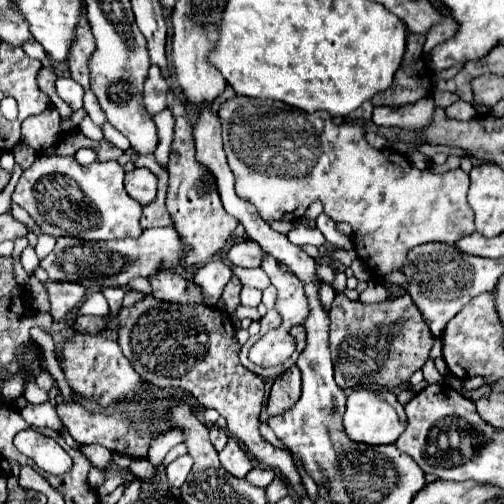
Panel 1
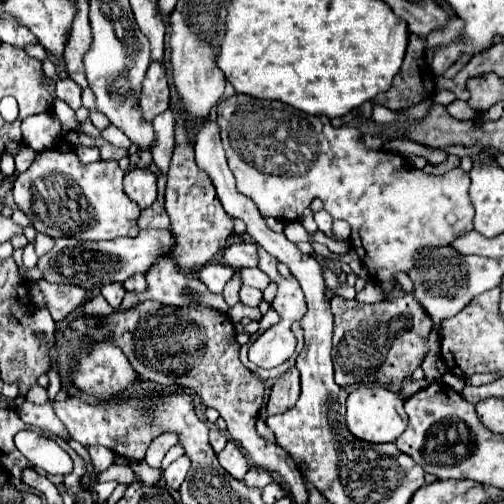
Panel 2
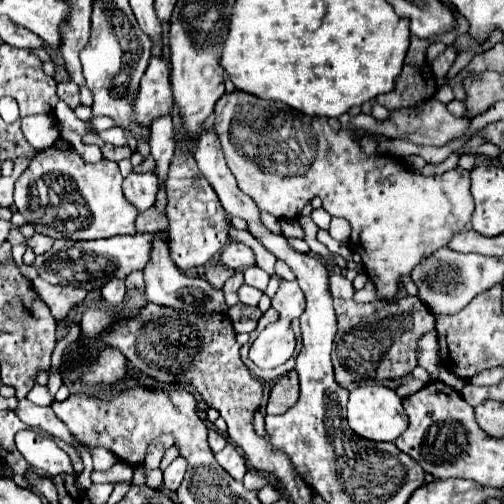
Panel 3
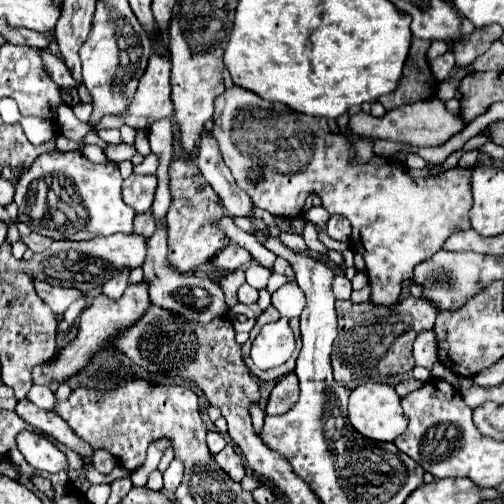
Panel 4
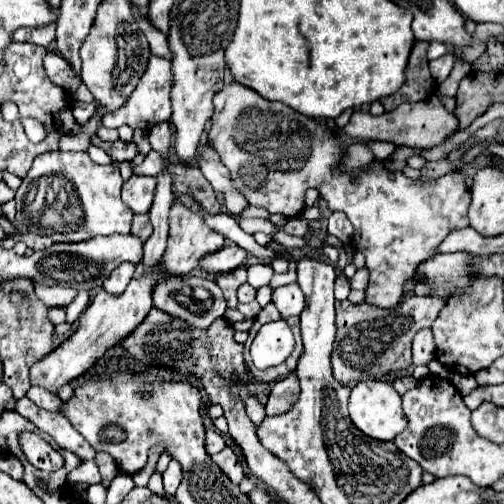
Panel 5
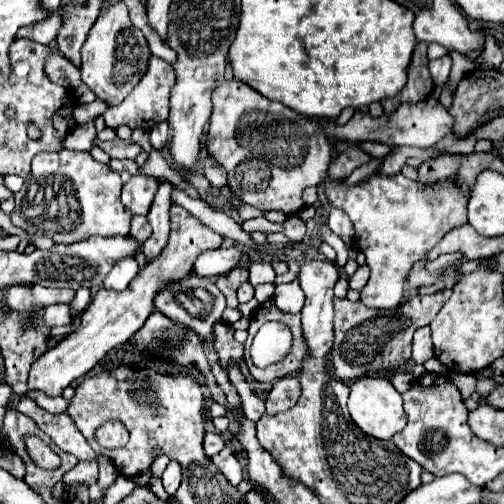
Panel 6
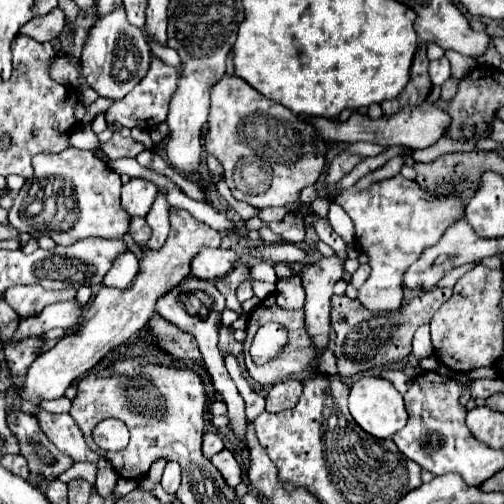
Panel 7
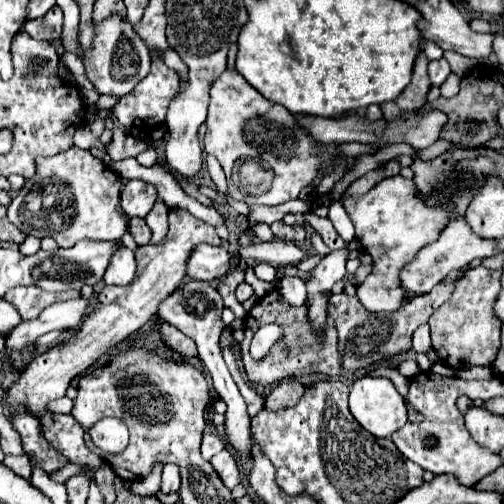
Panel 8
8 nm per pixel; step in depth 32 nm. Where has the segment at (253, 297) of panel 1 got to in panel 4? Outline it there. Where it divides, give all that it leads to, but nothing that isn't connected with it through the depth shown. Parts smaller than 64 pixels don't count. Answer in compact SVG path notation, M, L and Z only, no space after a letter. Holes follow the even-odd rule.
M242 284L240 290L238 290L238 300L240 300L242 304L252 304L252 302L258 300L258 290L254 290L254 288L248 286L248 284Z

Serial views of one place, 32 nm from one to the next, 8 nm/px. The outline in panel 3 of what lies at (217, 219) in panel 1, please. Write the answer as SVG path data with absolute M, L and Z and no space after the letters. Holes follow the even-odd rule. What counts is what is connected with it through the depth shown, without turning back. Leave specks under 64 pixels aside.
M176 150L170 174L166 182L168 190L168 244L170 244L170 258L178 266L178 270L188 272L192 268L198 268L212 260L228 242L228 230L226 230L226 212L214 192L214 188L208 184L208 180L202 176L202 172L196 168L196 160L192 150Z

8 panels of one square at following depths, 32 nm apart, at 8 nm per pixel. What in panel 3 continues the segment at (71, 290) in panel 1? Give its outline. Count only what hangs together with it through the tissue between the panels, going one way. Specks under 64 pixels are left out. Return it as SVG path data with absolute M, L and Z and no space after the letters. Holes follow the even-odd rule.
M40 278L34 280L34 288L38 292L38 296L50 306L54 318L60 322L64 320L68 308L72 306L72 302L80 302L86 298L86 292L80 288L68 288L68 286L52 286Z

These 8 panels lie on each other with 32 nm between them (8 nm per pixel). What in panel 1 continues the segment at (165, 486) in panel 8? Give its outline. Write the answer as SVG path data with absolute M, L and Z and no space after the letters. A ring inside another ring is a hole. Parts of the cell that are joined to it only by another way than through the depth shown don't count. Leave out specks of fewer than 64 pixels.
M188 454L176 458L168 468L166 468L166 478L168 478L168 484L170 488L180 488L188 476L192 468L192 458Z

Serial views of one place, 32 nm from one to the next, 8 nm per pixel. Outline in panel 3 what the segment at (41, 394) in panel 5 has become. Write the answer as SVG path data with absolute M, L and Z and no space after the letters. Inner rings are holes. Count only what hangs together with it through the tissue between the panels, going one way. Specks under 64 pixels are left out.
M38 384L32 386L32 390L30 390L30 394L28 394L26 398L28 398L30 402L38 404L38 406L52 406L52 402L54 402L52 394L48 392L48 388L46 388L46 386L38 386Z

